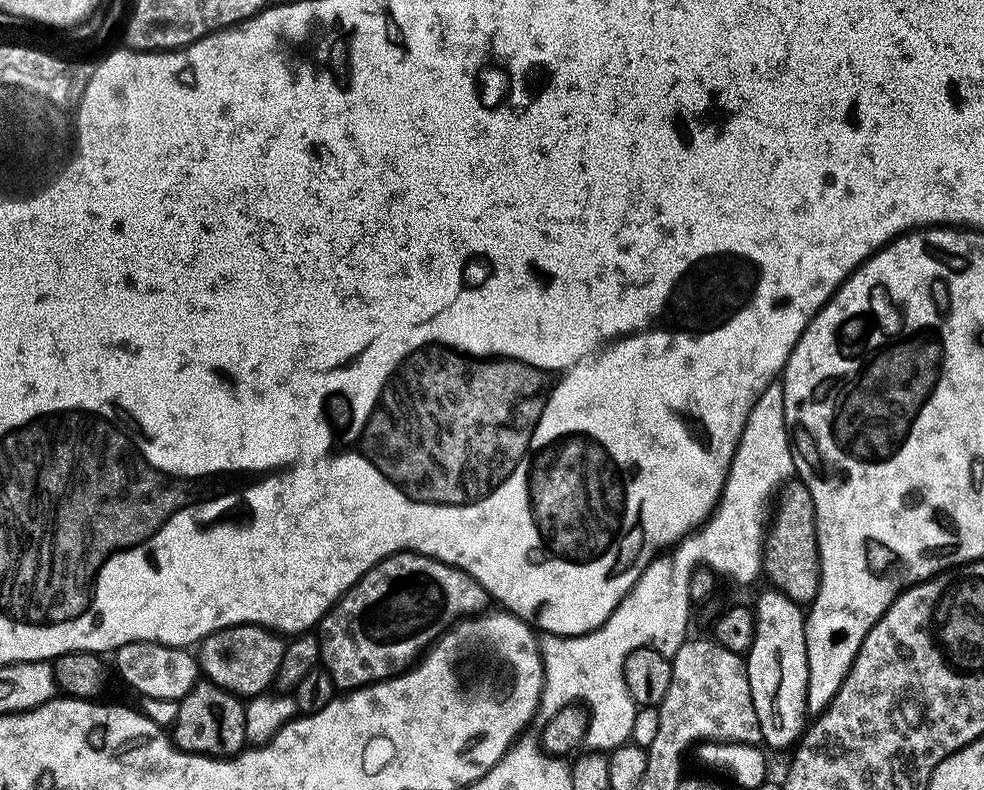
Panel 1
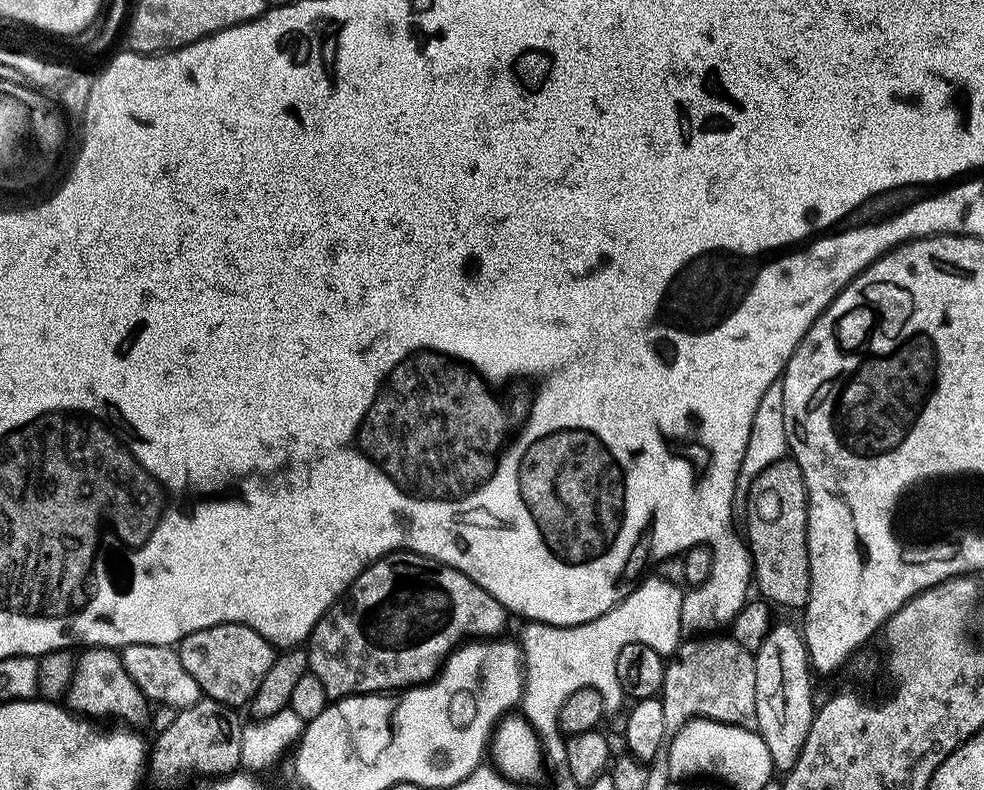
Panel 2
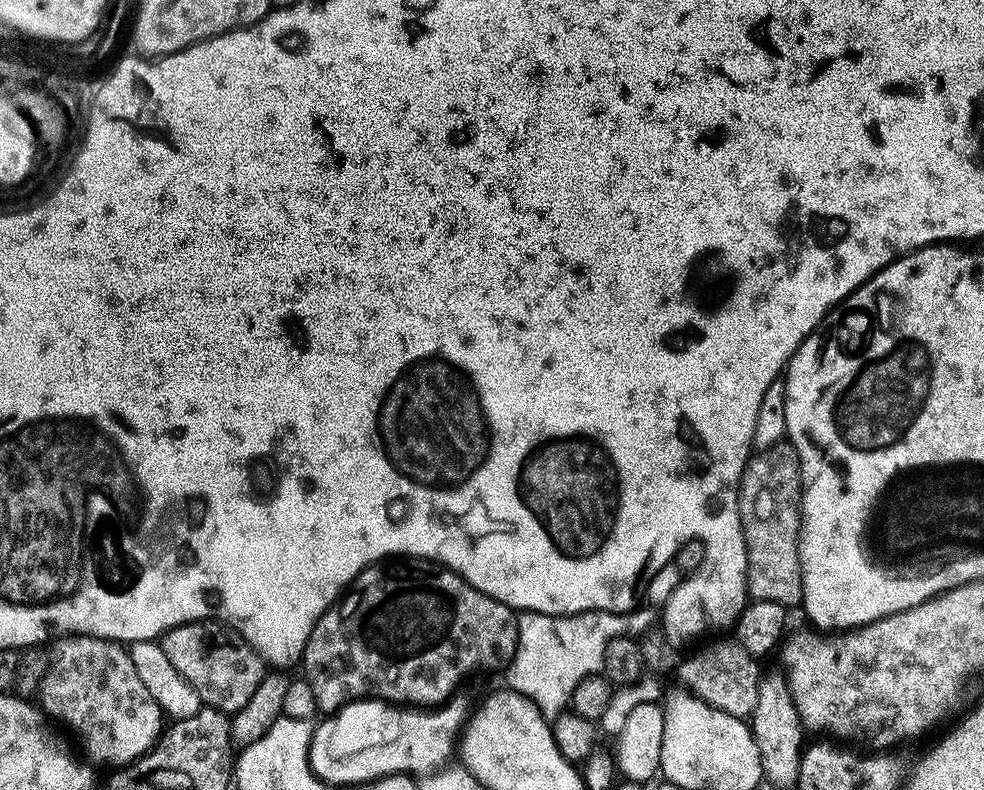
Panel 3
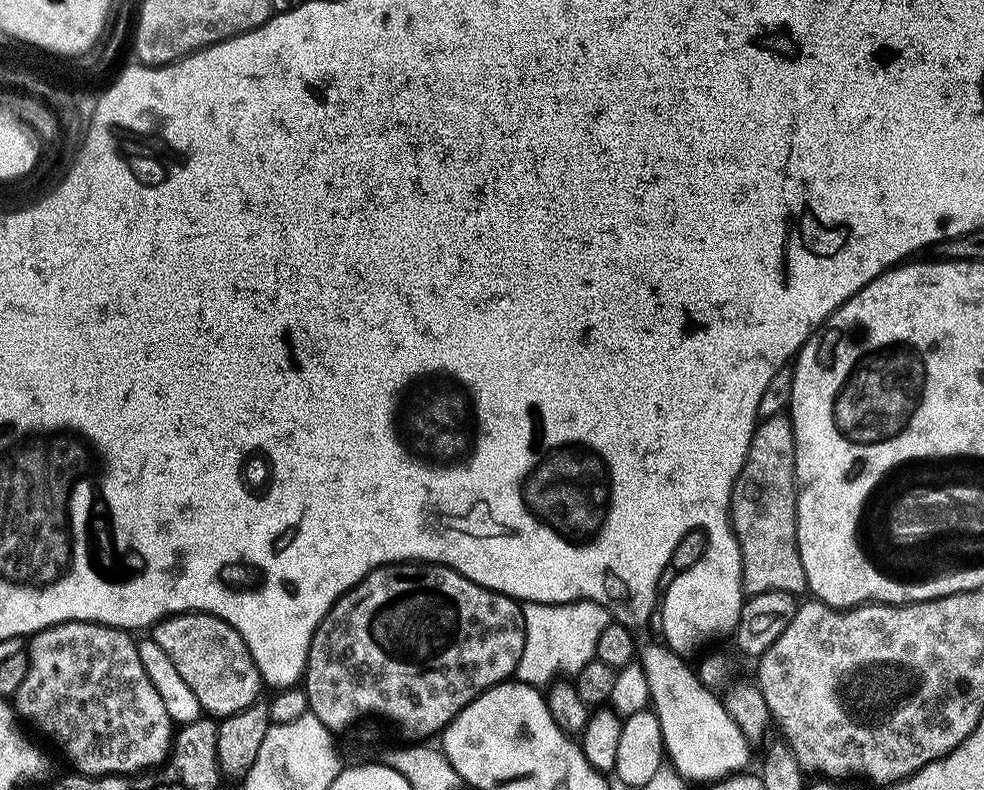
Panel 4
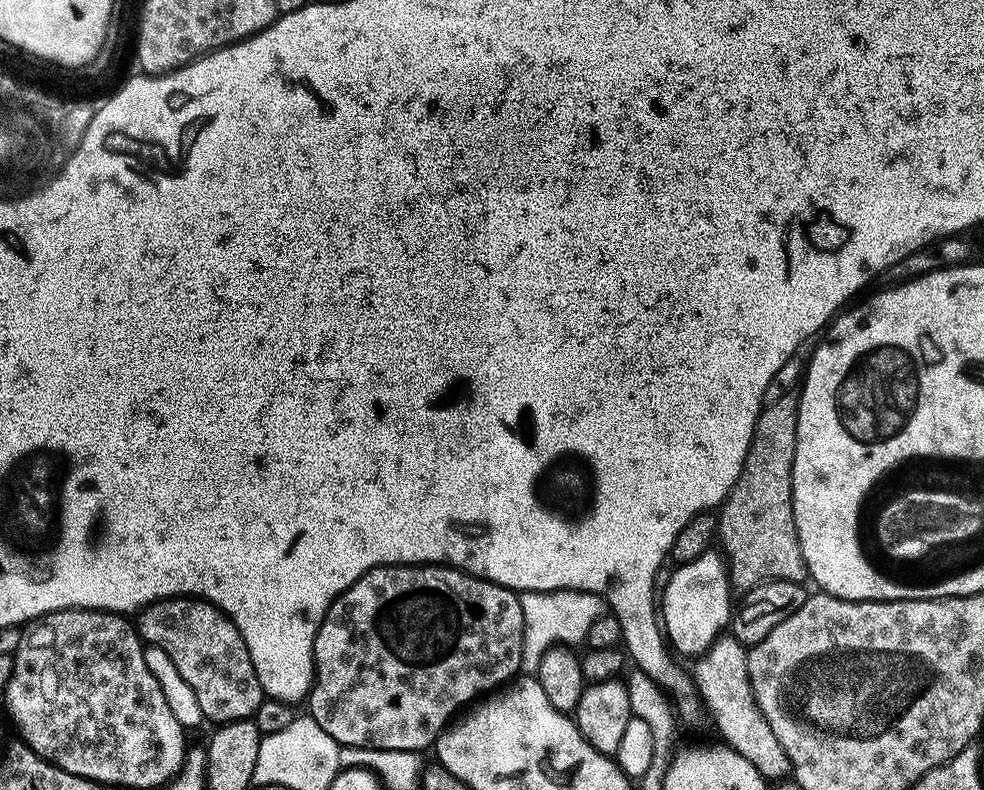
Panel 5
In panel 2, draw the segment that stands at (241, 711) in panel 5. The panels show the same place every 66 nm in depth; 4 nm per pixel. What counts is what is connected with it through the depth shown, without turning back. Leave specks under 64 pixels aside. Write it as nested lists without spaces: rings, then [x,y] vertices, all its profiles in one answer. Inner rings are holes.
[[[223,624],[198,634],[190,634],[178,646],[182,664],[200,684],[205,697],[213,705],[237,710],[251,705],[260,687],[275,672],[278,649],[262,634],[244,624]]]

